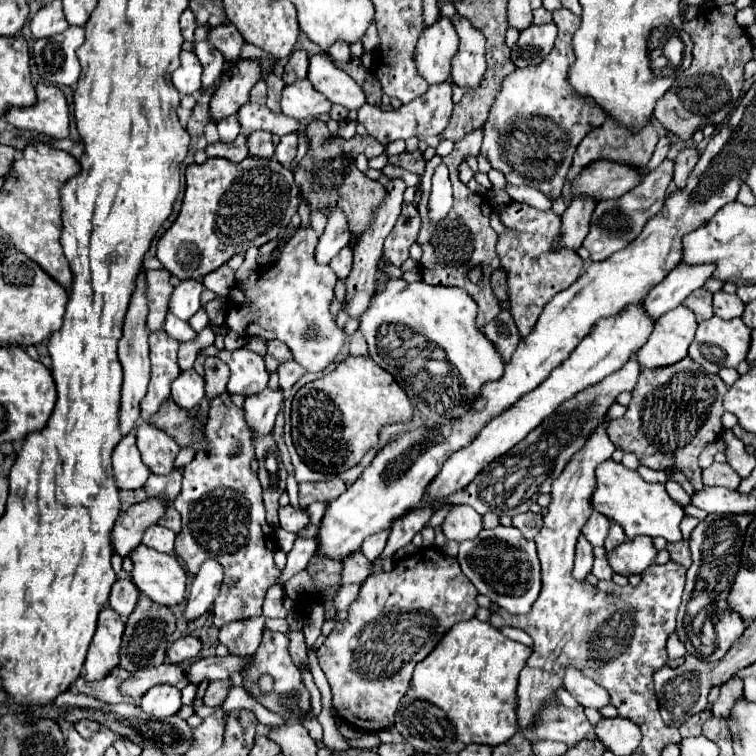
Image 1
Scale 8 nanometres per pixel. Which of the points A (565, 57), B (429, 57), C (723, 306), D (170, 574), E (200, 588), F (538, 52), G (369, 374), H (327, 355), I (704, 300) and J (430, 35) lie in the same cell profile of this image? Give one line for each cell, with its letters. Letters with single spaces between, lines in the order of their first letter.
A
B J
C
D
E
F
G
H
I

